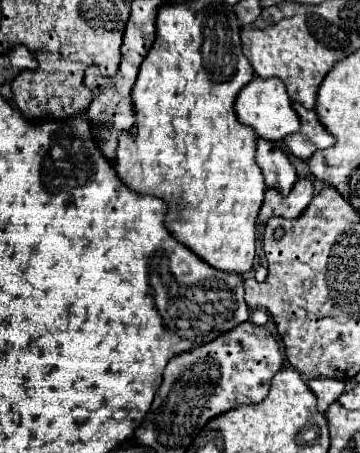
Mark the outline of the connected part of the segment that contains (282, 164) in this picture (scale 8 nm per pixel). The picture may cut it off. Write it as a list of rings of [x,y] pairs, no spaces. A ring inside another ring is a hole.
[[[260,138],[256,148],[256,164],[260,166],[266,178],[266,186],[278,188],[284,196],[292,190],[294,182],[298,180],[298,174],[290,162],[290,156],[282,150],[278,142]]]

